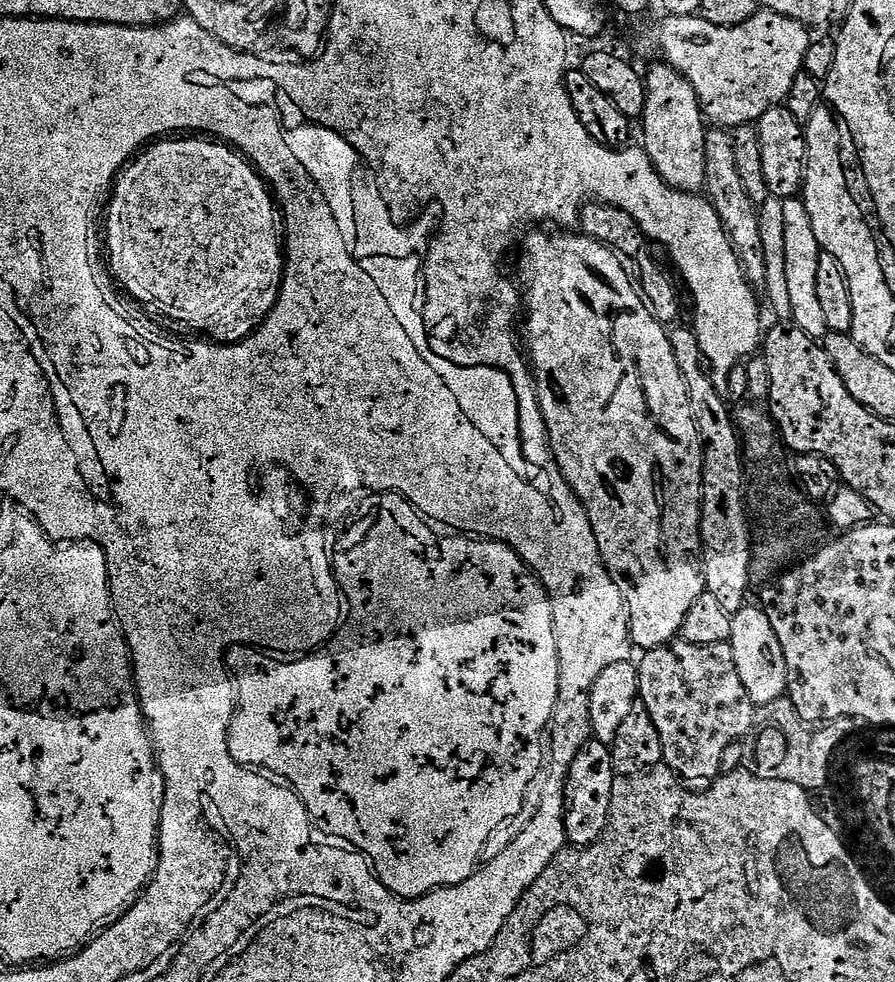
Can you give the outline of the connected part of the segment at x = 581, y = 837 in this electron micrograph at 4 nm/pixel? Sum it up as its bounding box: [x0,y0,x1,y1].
[564,738,618,850]

